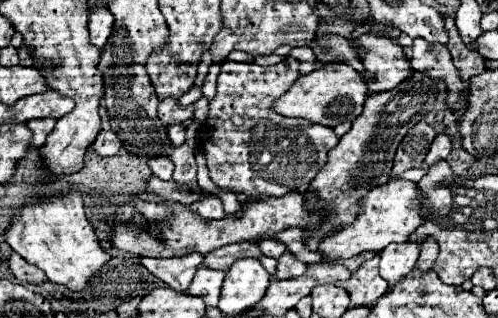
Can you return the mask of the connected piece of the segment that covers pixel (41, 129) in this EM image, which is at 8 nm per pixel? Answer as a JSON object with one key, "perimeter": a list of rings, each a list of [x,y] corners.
{"perimeter":[[[33,119],[33,121],[27,123],[27,127],[33,131],[31,147],[39,149],[39,147],[43,147],[47,135],[53,131],[53,127],[55,127],[55,119]]]}

